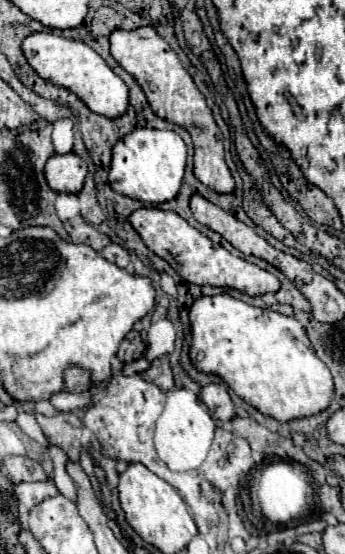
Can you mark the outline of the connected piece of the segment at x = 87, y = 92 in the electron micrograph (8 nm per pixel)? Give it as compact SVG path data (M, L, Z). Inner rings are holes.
M36 32L36 34L30 34L22 42L22 50L24 50L24 56L28 58L28 64L44 80L50 80L58 86L72 90L92 112L102 114L102 116L112 118L112 120L126 114L126 110L130 106L128 86L124 84L124 80L118 74L114 74L114 70L102 60L102 56L98 56L82 40L64 38L58 34Z

